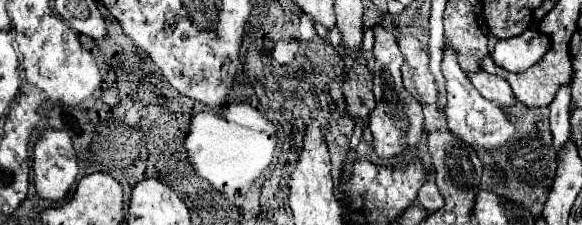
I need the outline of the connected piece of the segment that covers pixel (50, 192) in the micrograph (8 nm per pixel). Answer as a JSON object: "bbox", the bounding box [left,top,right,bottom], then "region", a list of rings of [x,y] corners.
{"bbox":[33,130,77,200],"region":[[[43,130],[33,146],[33,180],[39,198],[63,200],[77,176],[77,156],[65,130]]]}

